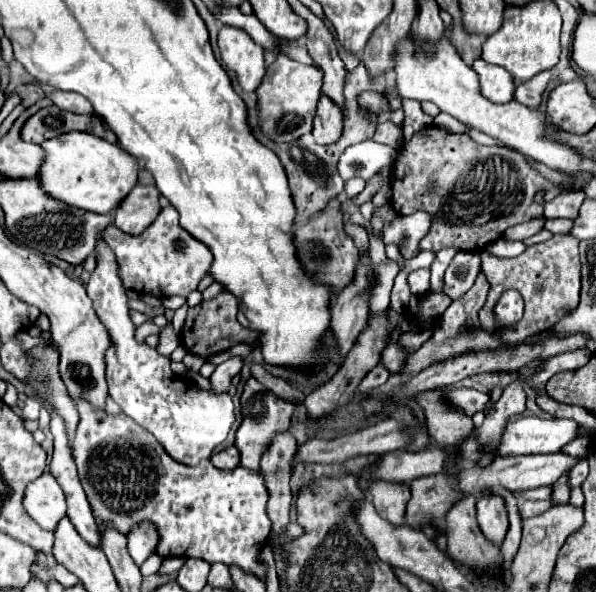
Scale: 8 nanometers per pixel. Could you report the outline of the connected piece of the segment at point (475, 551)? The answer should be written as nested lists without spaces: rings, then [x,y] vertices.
[[[464,496],[448,514],[446,514],[446,552],[450,558],[460,564],[484,570],[490,566],[502,564],[500,550],[490,542],[476,522],[476,496]]]

